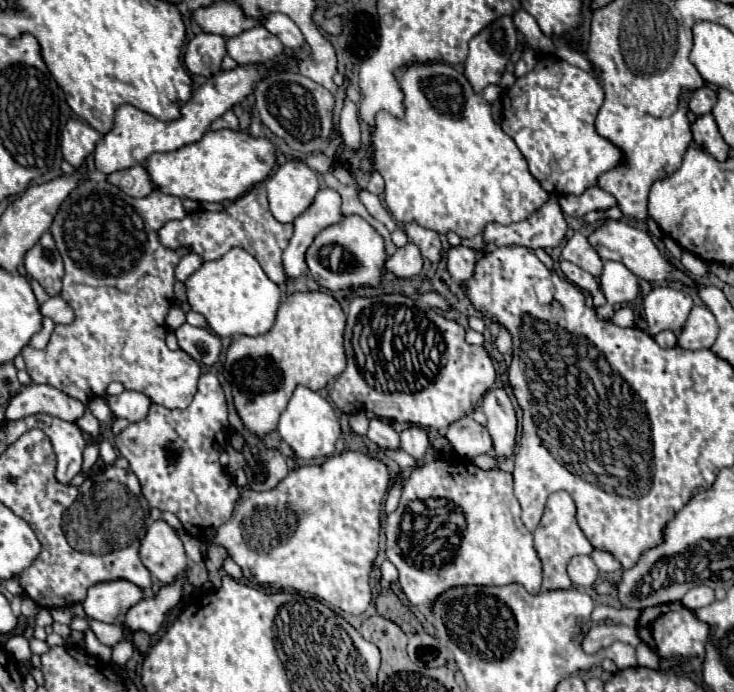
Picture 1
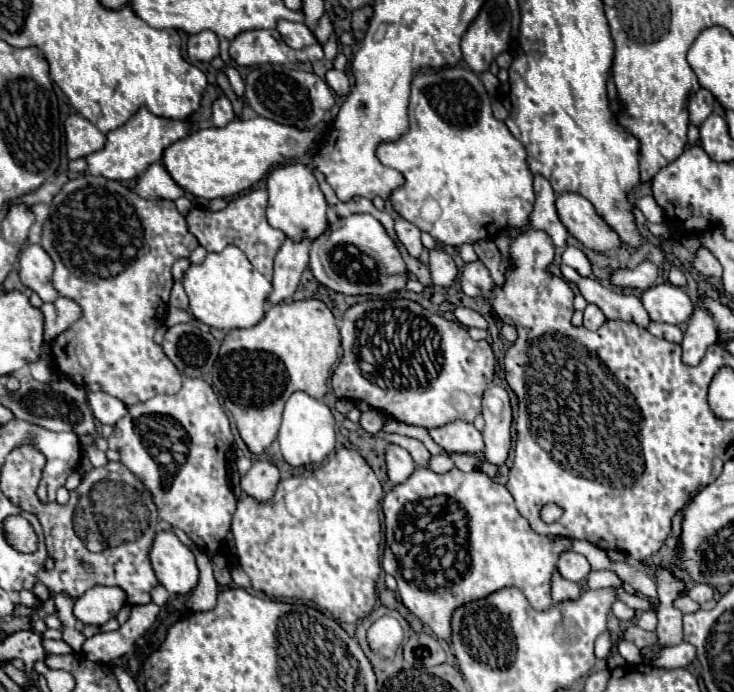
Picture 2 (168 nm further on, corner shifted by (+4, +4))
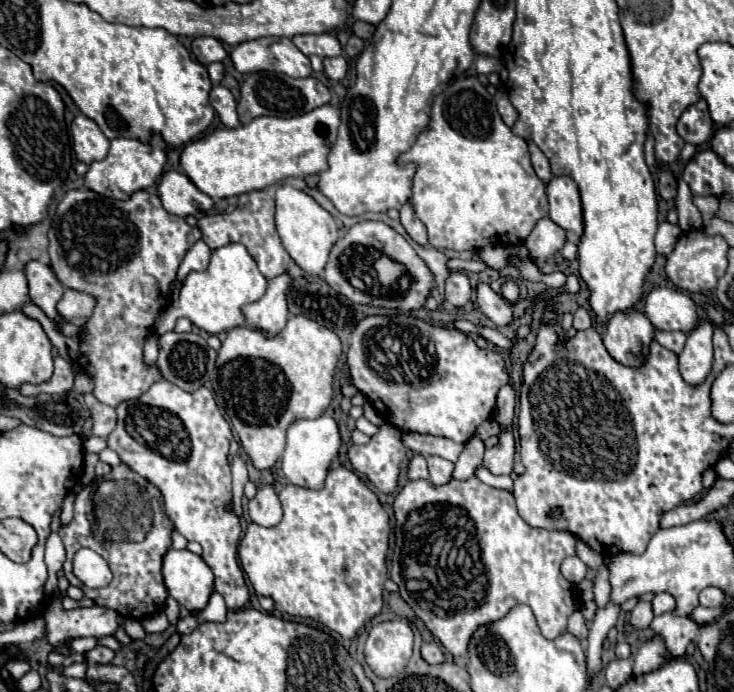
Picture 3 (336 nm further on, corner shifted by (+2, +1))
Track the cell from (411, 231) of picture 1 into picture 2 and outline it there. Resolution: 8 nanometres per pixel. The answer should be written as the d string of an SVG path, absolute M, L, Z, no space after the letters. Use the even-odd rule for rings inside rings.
M435 247L429 251L429 269L431 269L433 283L445 289L451 287L459 275L455 261L441 247Z

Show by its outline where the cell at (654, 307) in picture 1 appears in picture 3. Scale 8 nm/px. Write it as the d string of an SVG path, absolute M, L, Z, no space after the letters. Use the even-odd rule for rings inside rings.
M655 288L645 298L645 314L655 328L689 334L697 324L695 302L675 288Z

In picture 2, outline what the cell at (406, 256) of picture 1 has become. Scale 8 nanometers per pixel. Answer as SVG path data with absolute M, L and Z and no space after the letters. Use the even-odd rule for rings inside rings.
M395 217L395 231L397 231L397 237L399 241L407 247L407 251L413 255L413 257L419 257L421 251L423 251L423 245L421 245L421 231L417 225L413 225L411 221L403 219L403 217Z

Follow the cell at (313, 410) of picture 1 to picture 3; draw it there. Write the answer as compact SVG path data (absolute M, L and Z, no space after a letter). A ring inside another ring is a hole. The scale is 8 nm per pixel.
M321 414L319 418L313 418L313 420L299 418L287 428L287 446L281 458L283 474L295 486L321 488L329 470L329 464L337 456L339 448L341 448L339 428L337 428L337 422L329 414Z

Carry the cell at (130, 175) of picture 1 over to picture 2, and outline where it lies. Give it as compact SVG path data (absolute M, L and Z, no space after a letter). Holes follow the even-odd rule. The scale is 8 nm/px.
M161 163L151 165L139 179L135 185L135 193L143 199L151 199L151 201L159 201L159 199L179 199L185 195L185 189L179 187L171 175L167 173L167 169Z

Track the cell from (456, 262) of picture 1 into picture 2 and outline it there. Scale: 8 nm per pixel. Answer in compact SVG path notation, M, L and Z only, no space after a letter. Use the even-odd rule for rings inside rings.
M475 261L475 263L467 263L465 269L461 271L459 275L459 281L461 281L461 287L463 287L463 293L467 297L481 297L481 299L489 299L491 291L493 291L493 281L491 281L491 275L489 275L489 269L481 263L481 261Z

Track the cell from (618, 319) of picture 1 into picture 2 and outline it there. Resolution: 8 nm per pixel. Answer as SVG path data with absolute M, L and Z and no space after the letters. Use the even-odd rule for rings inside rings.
M589 303L589 305L585 307L585 311L583 311L583 325L585 325L587 329L595 331L595 329L599 329L605 321L607 321L607 319L605 319L603 311L601 311L597 305Z

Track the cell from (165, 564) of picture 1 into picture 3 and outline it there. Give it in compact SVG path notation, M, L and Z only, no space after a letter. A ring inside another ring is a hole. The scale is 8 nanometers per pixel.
M169 548L163 556L163 578L169 596L189 612L205 608L213 590L213 572L201 556Z

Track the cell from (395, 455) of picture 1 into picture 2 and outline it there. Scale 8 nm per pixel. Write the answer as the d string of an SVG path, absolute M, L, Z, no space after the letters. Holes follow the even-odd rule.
M437 455L437 457L433 457L431 463L429 463L429 469L435 471L435 473L447 473L447 471L451 471L453 467L455 467L455 463L453 463L453 459L451 459L449 455Z

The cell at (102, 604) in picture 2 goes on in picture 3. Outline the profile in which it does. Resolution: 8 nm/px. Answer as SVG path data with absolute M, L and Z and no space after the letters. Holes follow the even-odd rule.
M53 600L45 612L45 622L49 644L59 646L69 638L79 636L111 636L119 628L121 616L115 610L97 604L89 608L63 610L61 602Z

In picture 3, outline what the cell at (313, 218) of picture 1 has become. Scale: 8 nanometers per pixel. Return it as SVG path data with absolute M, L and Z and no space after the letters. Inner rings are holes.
M283 272L275 276L269 282L269 288L265 296L249 306L245 306L245 320L251 328L261 328L269 336L281 332L289 318L287 310L287 292L291 288L291 276L289 272Z

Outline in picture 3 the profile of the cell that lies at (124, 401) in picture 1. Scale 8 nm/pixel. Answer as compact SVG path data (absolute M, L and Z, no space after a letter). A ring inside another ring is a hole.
M85 394L85 404L87 404L87 408L91 412L91 418L93 418L93 434L101 436L101 438L107 438L117 424L115 408L99 402L93 394Z

